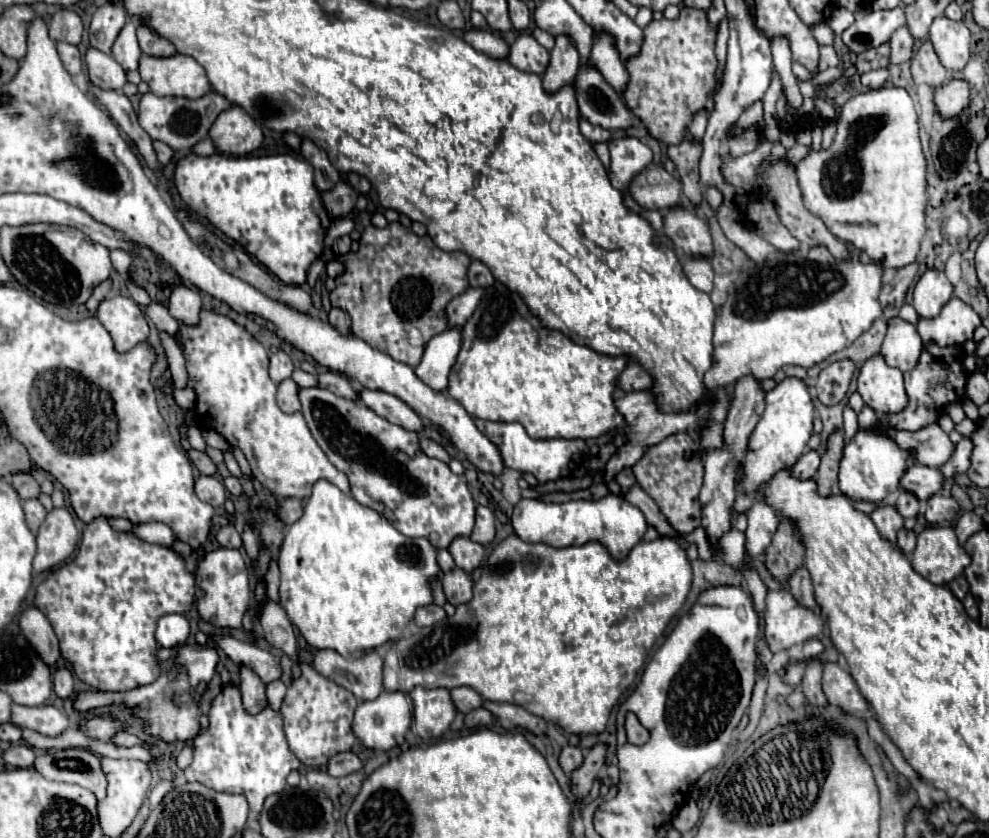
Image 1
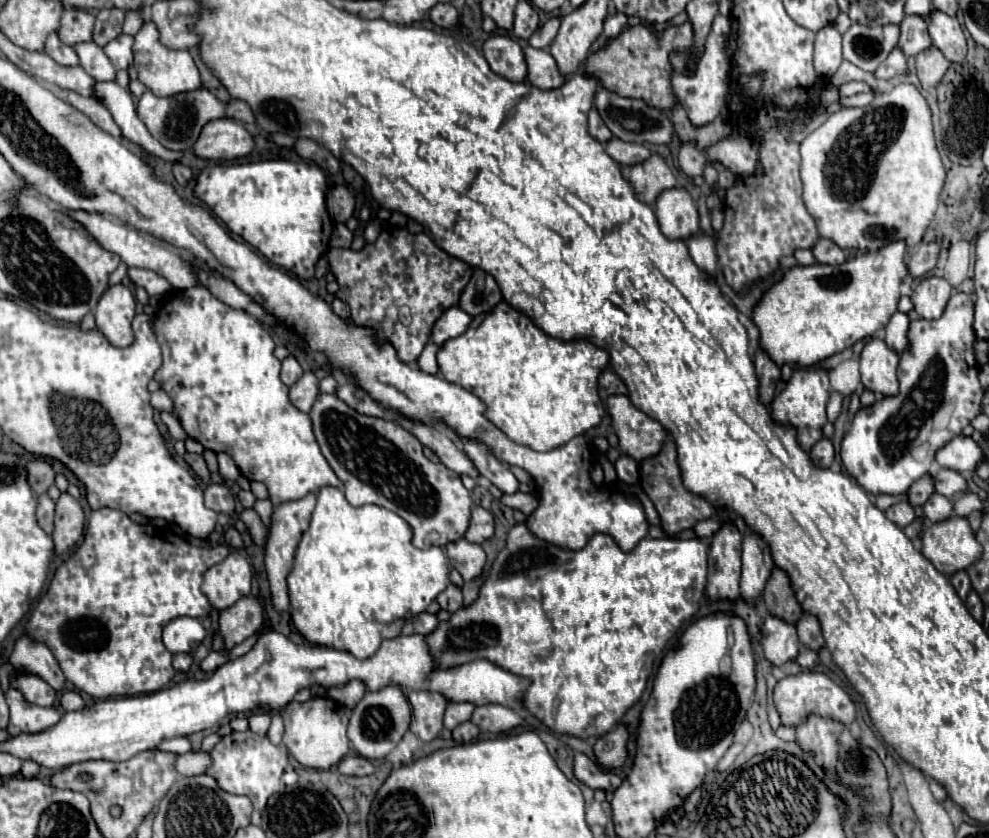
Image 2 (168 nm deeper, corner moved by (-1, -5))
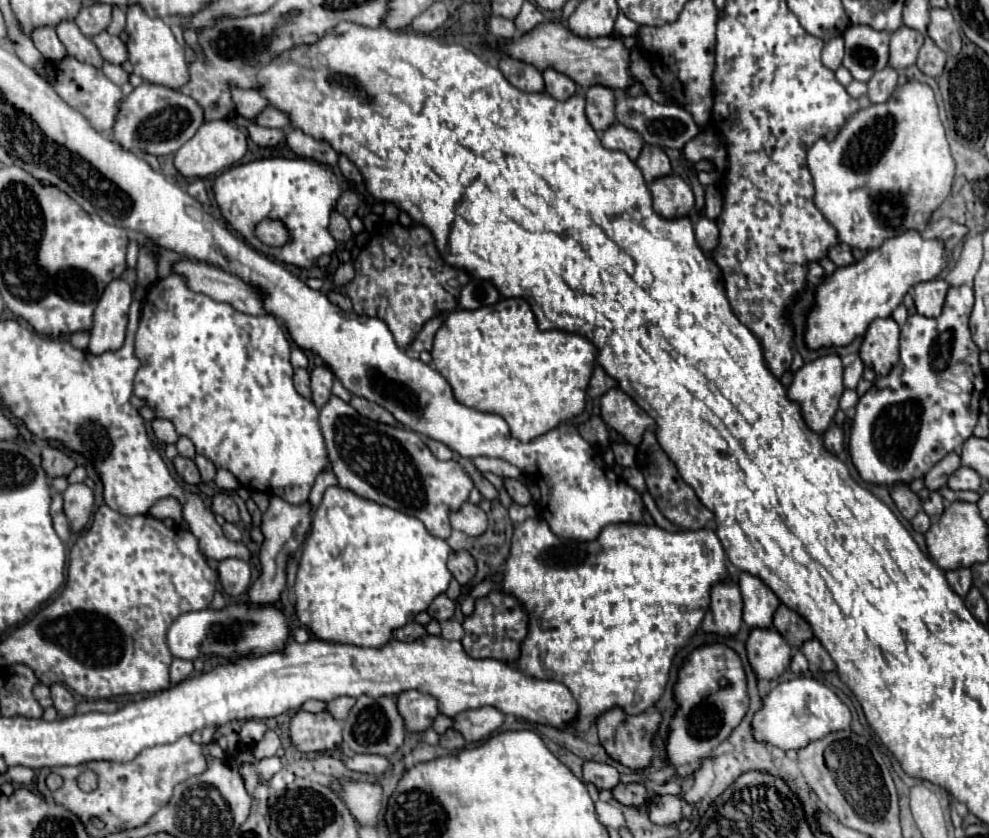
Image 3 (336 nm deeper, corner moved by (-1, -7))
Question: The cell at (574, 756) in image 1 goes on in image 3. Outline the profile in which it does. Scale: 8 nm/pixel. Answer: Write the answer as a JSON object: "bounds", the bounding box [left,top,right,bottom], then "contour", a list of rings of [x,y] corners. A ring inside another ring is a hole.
{"bounds":[583,762,619,790],"contour":[[[585,762],[583,764],[583,780],[593,782],[599,790],[605,790],[605,788],[613,790],[619,784],[619,772],[609,764]]]}

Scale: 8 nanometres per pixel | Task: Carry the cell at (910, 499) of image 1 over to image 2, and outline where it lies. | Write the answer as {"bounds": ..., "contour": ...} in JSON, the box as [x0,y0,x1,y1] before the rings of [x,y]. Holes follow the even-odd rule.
{"bounds":[907,474,935,506],"contour":[[[925,474],[923,478],[919,478],[919,480],[909,488],[909,492],[907,492],[907,502],[909,502],[911,506],[923,506],[933,492],[935,492],[935,488],[933,488],[933,478]]]}

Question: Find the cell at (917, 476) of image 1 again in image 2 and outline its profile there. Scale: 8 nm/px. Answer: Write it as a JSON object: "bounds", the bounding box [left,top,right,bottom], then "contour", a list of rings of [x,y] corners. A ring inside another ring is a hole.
{"bounds":[933,470,967,498],"contour":[[[939,470],[937,474],[933,474],[935,480],[935,492],[951,498],[955,496],[959,490],[965,492],[967,490],[967,482],[963,478],[963,474],[955,472],[955,470]]]}

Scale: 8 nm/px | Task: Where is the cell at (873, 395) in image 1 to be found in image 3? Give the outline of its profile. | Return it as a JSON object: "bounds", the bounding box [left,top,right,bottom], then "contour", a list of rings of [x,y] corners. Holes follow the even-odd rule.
{"bounds":[859,316,899,376],"contour":[[[891,316],[875,318],[869,324],[859,356],[867,368],[877,372],[877,376],[885,376],[895,366],[899,360],[899,326]]]}

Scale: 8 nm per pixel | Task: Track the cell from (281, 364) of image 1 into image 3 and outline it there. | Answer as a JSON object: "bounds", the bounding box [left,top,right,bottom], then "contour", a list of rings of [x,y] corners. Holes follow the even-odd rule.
{"bounds":[295,368,311,398],"contour":[[[297,368],[295,370],[295,390],[303,396],[303,398],[311,398],[311,388],[309,388],[309,372],[305,368]]]}

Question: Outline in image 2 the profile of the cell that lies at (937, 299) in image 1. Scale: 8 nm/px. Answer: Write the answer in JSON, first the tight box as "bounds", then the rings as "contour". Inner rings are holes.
{"bounds":[911,278,951,320],"contour":[[[925,278],[915,286],[911,302],[921,318],[933,320],[943,314],[949,296],[951,296],[951,286],[945,278]]]}

